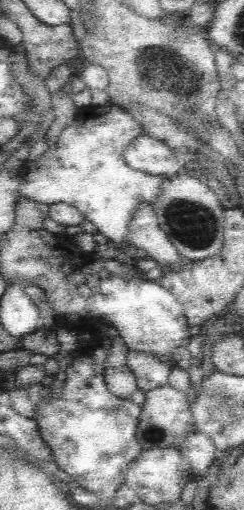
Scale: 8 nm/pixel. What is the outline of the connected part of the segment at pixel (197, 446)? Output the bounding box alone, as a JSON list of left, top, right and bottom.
[181,432,219,478]

